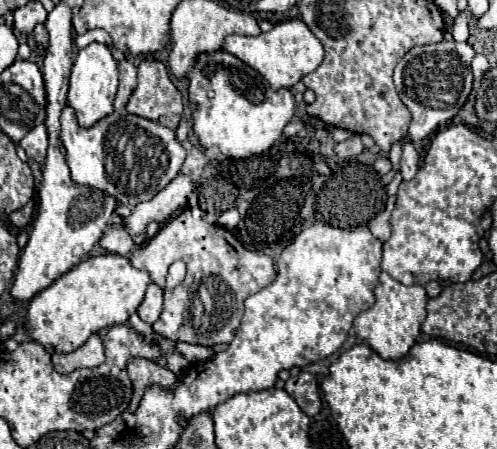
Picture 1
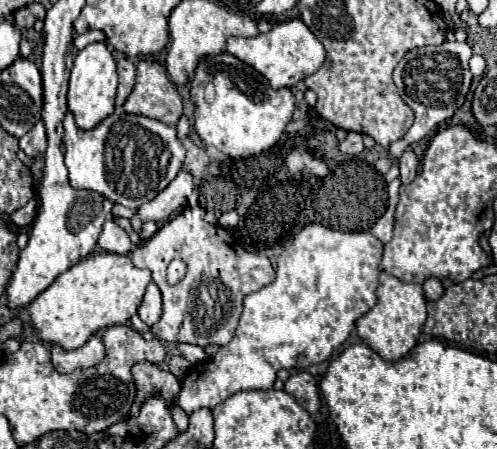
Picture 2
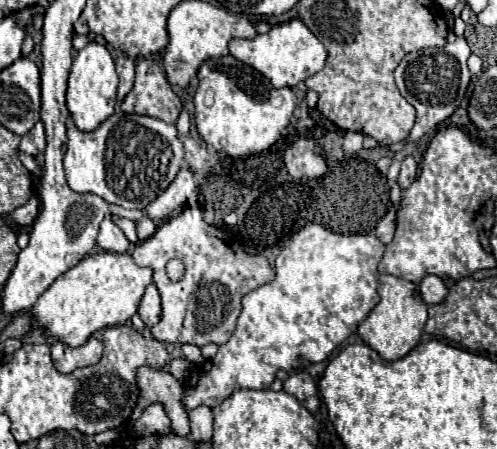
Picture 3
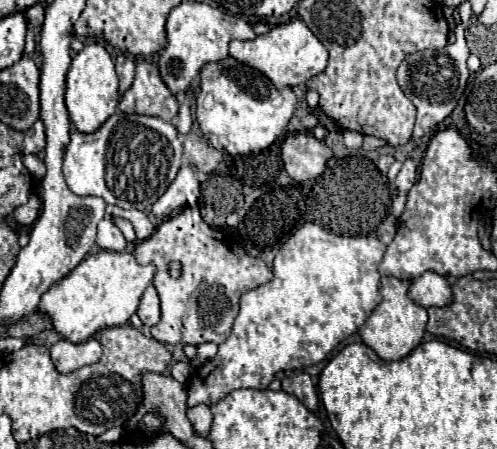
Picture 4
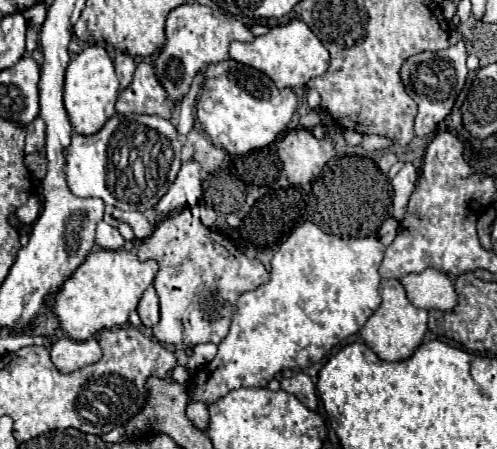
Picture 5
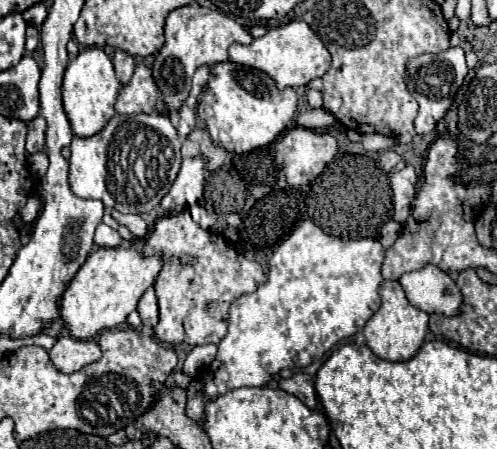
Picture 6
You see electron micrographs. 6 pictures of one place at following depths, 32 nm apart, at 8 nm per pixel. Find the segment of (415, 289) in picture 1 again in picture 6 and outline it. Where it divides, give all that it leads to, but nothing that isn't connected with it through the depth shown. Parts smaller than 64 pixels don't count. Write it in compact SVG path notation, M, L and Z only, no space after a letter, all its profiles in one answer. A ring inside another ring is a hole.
M384 280L380 284L380 296L382 296L382 306L366 322L366 326L362 330L366 344L382 360L392 360L392 362L410 360L418 352L418 348L422 346L424 336L428 332L428 314L414 308L406 300L406 294L404 294L398 280Z

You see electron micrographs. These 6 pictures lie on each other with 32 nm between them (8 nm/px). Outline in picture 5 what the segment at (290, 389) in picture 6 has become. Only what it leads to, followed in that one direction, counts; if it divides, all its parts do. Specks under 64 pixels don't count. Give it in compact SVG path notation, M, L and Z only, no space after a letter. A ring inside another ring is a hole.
M296 374L292 378L284 378L282 390L288 394L294 394L306 408L316 410L318 408L318 396L316 396L316 386L308 374Z

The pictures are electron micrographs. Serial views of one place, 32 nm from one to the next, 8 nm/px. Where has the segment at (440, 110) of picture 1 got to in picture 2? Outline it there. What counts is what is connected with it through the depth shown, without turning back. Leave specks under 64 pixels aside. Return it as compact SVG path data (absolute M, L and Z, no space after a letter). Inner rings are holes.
M442 42L438 46L424 46L410 50L394 70L394 84L402 100L414 110L414 124L403 139L392 143L390 155L394 159L401 157L404 149L414 142L420 142L424 136L436 132L438 124L446 122L454 116L454 112L464 104L466 94L470 90L472 74L468 68L468 60L472 56L472 48L466 42Z

